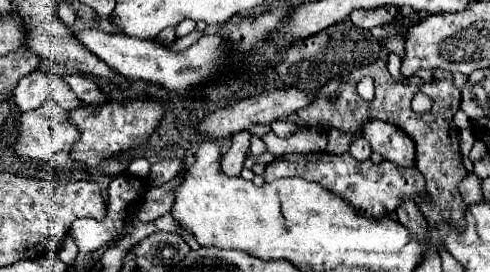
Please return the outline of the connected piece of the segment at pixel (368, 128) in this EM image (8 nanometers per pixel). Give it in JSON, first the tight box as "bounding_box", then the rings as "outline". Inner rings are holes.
{"bounding_box":[361,121,415,167],"outline":[[[365,121],[361,129],[363,137],[371,143],[371,149],[383,159],[393,161],[399,167],[413,167],[415,163],[415,143],[393,125],[385,121]]]}

